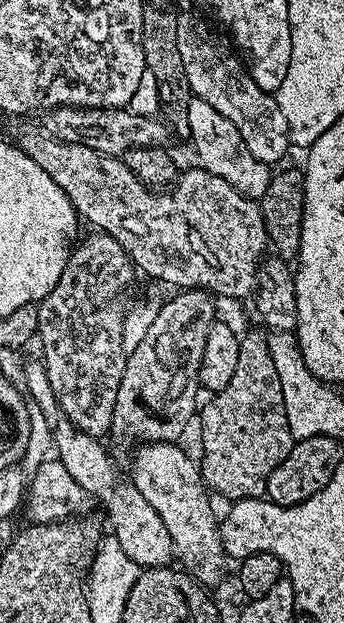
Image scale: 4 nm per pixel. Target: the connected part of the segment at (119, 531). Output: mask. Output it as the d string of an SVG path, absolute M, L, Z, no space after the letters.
M27 360L24 365L24 389L29 398L42 409L54 437L53 452L60 463L68 469L69 474L79 483L84 493L94 497L106 508L106 517L114 528L112 537L119 541L124 552L138 566L153 567L156 565L170 565L175 560L172 535L168 535L168 527L164 527L164 519L156 515L152 503L140 495L133 480L122 478L120 470L114 466L112 458L106 454L103 442L97 437L89 437L80 431L64 415L58 405L56 395L52 391L52 383L48 383L48 371L41 360Z

